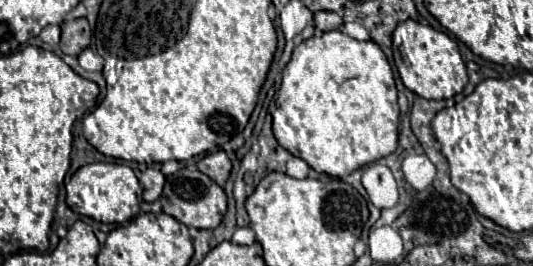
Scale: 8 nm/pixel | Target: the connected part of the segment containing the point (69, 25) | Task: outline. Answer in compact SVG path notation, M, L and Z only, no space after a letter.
M84 17L66 21L62 25L62 39L60 39L62 53L76 57L82 49L86 49L90 45L90 37L92 37L92 31Z

